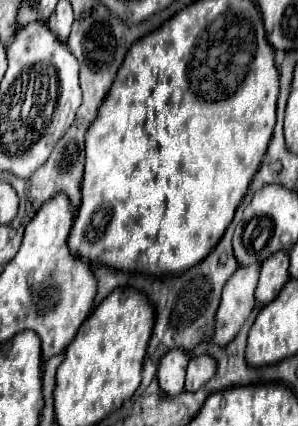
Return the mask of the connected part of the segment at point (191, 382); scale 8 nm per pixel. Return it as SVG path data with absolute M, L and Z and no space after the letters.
M195 356L189 360L187 366L187 378L185 378L185 390L187 392L197 392L199 388L205 386L205 382L215 374L217 364L209 356Z

